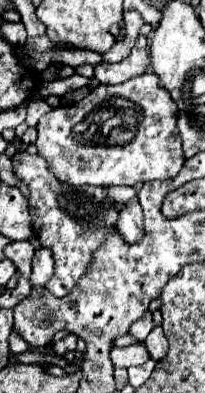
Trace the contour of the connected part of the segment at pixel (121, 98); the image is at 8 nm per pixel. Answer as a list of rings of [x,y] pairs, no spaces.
[[[144,73],[120,85],[98,85],[84,99],[62,105],[46,113],[38,121],[38,155],[42,155],[50,171],[58,181],[68,185],[98,185],[98,187],[114,187],[114,185],[136,185],[154,179],[172,179],[178,175],[184,163],[182,139],[176,127],[178,107],[174,107],[174,99],[166,95],[166,89],[158,83],[154,73]]]

